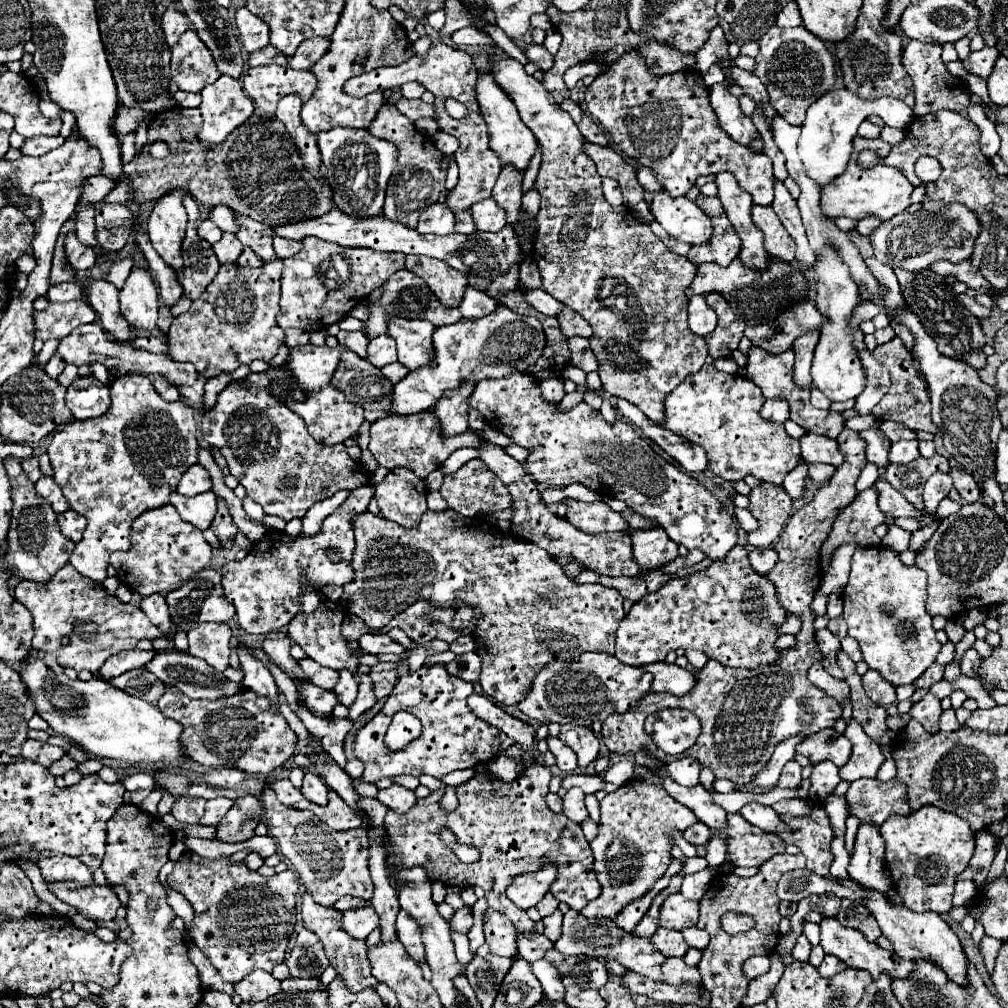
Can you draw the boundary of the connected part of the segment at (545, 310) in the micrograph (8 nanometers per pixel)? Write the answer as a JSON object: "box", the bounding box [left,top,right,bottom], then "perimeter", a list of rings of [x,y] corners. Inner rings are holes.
{"box":[525,290,563,316],"perimeter":[[[529,290],[525,292],[525,302],[529,306],[533,306],[537,312],[545,314],[545,316],[555,316],[563,304],[559,300],[555,300],[553,296],[549,296],[545,290]]]}

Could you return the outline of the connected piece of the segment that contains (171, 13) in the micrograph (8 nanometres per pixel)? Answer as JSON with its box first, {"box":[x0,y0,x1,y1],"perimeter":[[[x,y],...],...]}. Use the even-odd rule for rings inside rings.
{"box":[161,8,189,46],"perimeter":[[[167,8],[161,22],[163,22],[163,32],[165,32],[165,38],[167,38],[169,46],[177,44],[179,36],[189,28],[187,16],[183,12],[179,12],[177,8]]]}

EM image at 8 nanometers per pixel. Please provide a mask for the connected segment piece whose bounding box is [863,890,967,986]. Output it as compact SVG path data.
M869 890L863 904L877 918L883 936L887 936L893 942L897 956L901 956L903 960L933 960L947 974L951 982L967 986L967 956L961 948L957 934L947 926L947 922L939 914L909 912L909 908L905 906L889 904L881 892L869 892Z

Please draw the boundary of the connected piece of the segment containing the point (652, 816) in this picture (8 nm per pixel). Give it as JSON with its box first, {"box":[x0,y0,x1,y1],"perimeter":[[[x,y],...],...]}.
{"box":[581,780,697,918],"perimeter":[[[629,780],[615,792],[601,800],[599,834],[591,842],[595,856],[595,874],[603,888],[601,896],[589,902],[581,914],[585,918],[615,918],[629,902],[641,898],[659,880],[671,864],[671,838],[673,828],[693,826],[697,816],[689,808],[681,808],[677,800],[669,800],[669,794],[647,780]]]}

